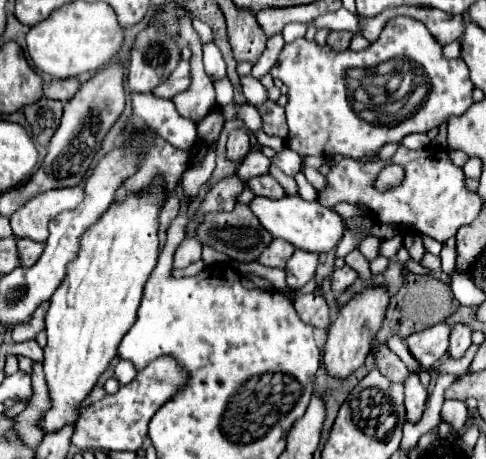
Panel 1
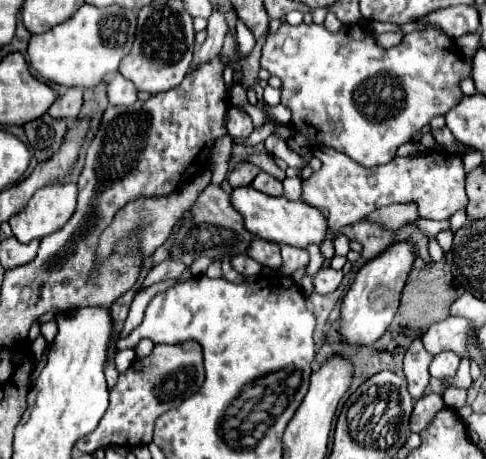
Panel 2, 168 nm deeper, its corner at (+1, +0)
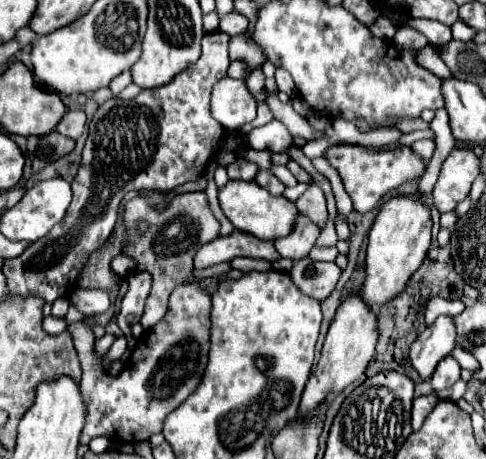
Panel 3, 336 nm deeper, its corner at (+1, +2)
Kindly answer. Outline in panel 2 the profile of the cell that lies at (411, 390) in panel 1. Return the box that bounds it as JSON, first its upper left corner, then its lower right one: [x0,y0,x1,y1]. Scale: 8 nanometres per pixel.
[403,340,431,400]

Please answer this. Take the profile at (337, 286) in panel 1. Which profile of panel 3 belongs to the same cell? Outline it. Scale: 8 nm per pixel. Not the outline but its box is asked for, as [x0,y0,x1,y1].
[289,258,341,302]

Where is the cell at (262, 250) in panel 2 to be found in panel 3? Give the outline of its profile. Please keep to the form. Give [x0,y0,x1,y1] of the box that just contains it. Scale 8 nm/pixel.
[193,230,279,268]

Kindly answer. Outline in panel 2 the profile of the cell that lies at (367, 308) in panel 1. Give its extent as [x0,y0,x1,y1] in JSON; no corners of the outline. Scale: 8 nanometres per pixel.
[339,244,415,346]

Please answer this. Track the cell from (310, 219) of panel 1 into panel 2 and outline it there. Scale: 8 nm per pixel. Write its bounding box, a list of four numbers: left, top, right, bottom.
[231,186,329,248]

